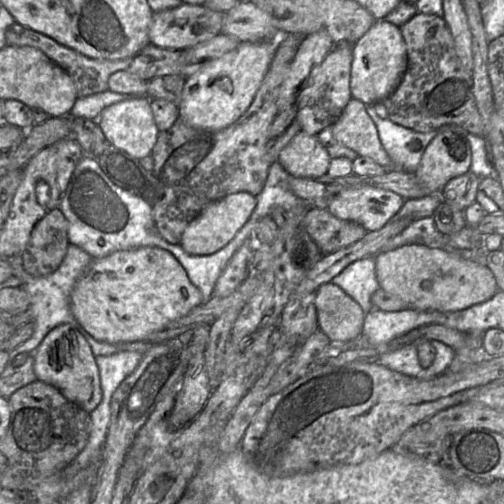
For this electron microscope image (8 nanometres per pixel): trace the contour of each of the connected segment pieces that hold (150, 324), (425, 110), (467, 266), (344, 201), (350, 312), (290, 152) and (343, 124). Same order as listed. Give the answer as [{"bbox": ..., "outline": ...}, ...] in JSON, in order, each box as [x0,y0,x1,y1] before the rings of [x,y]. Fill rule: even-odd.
[{"bbox":[70,246,203,344],"outline":[[[149,246],[117,251],[93,259],[70,295],[70,309],[77,322],[93,338],[110,344],[146,341],[152,333],[188,314],[203,302],[201,291],[190,281],[177,258],[167,250]]]},{"bbox":[371,13,484,136],"outline":[[[417,13],[400,26],[407,47],[408,65],[403,78],[387,98],[371,105],[383,119],[416,132],[456,125],[484,136],[483,122],[473,95],[473,79],[461,65],[444,17]]]},{"bbox":[374,244,499,312],"outline":[[[412,244],[380,252],[374,258],[380,289],[400,297],[408,309],[456,312],[485,302],[499,291],[484,260],[471,260],[458,253]]]},{"bbox":[327,185,404,231],"outline":[[[363,185],[341,191],[327,209],[341,220],[355,222],[367,231],[378,231],[392,220],[404,202],[393,191]]]},{"bbox":[315,282,365,342],"outline":[[[333,282],[315,292],[318,329],[332,341],[351,342],[361,335],[365,313],[361,306]]]},{"bbox":[277,131,331,179],"outline":[[[300,131],[283,148],[277,160],[291,176],[319,179],[327,174],[331,158],[317,135]]]},{"bbox":[331,97,397,170],"outline":[[[352,97],[338,120],[331,125],[332,135],[338,143],[359,156],[371,158],[388,170],[397,170],[380,142],[377,128],[366,107]]]}]

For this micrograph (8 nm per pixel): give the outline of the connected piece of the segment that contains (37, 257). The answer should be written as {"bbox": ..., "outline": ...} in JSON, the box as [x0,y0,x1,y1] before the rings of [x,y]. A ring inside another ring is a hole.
{"bbox":[21,208,69,277],"outline":[[[54,208],[34,226],[21,253],[25,271],[34,277],[53,273],[62,263],[69,245],[67,219],[60,208]]]}

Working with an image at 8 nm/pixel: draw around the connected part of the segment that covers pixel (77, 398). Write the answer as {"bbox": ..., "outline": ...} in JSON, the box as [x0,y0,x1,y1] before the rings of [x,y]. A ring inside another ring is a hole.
{"bbox":[34,324,102,414],"outline":[[[61,324],[53,328],[34,351],[34,359],[37,380],[56,387],[69,401],[90,414],[99,405],[102,390],[96,356],[75,327]]]}

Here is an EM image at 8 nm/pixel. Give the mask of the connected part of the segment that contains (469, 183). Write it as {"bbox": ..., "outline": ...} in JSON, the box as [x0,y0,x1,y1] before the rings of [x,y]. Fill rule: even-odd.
{"bbox":[440,171,480,211],"outline":[[[471,171],[451,179],[440,192],[442,200],[450,206],[464,211],[466,207],[476,201],[480,179]]]}

